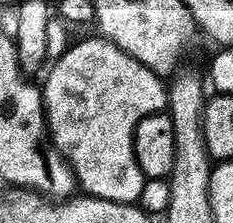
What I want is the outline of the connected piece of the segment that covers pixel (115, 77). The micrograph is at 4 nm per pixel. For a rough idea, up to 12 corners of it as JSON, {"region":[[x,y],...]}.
{"region":[[104,36],[41,82],[84,195],[138,203],[139,121],[167,86]]}

